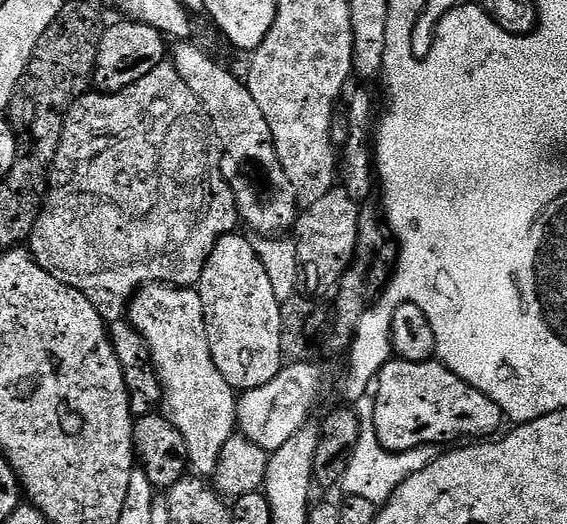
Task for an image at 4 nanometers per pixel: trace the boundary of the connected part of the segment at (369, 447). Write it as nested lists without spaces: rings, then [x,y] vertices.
[[[366,408],[366,411],[363,409],[358,419],[360,420],[360,440],[352,452],[352,460],[344,472],[340,486],[341,489],[347,490],[345,493],[349,497],[385,504],[396,492],[396,488],[404,484],[404,480],[428,468],[428,464],[436,457],[436,450],[432,446],[417,446],[414,450],[394,454],[391,450],[384,449],[376,436],[373,409]]]

